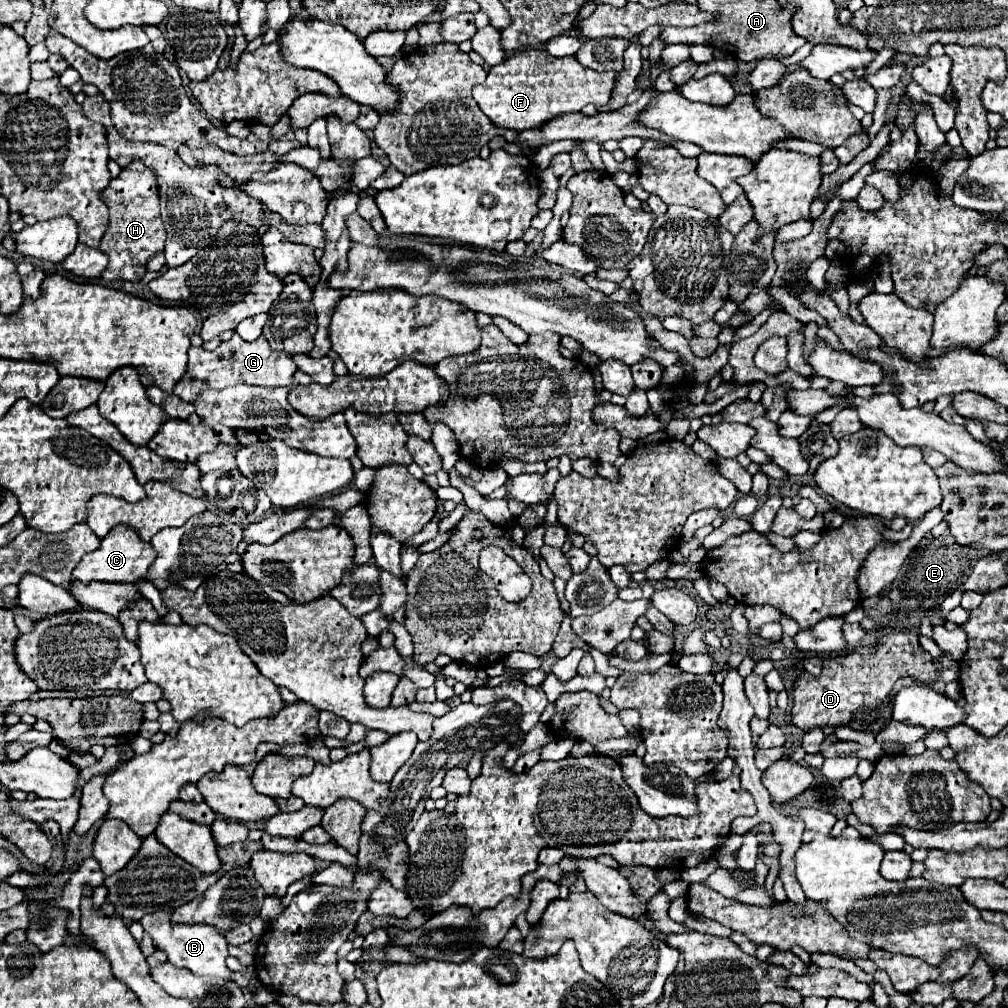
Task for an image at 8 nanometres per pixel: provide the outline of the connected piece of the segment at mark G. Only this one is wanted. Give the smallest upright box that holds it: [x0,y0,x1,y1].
[174,333,296,401]

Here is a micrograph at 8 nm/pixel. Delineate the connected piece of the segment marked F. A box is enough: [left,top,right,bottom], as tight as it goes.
[472,49,616,131]

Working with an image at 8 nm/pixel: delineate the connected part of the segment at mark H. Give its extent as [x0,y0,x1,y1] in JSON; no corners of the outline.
[100,161,166,281]

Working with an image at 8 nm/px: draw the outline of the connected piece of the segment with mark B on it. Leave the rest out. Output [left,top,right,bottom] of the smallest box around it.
[140,913,230,979]

